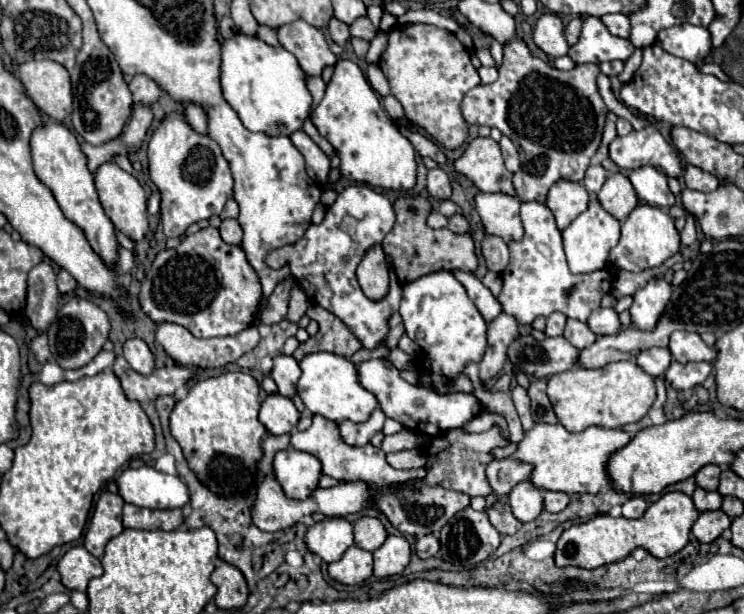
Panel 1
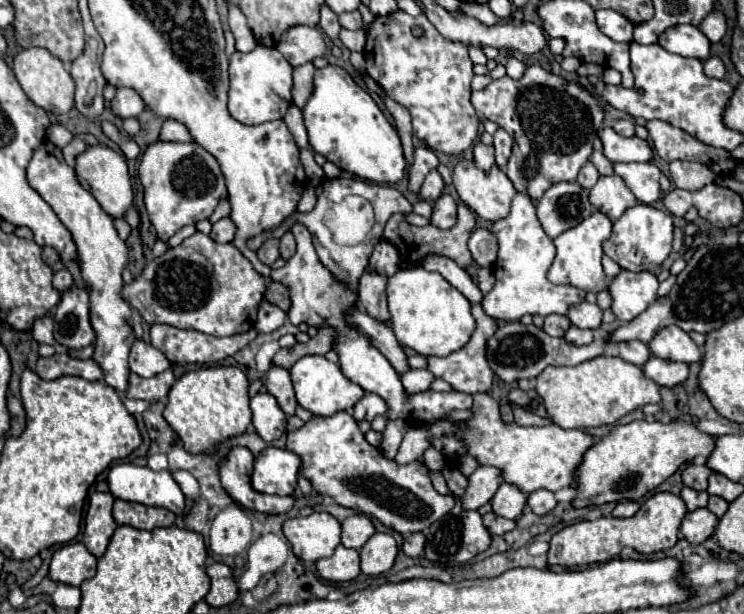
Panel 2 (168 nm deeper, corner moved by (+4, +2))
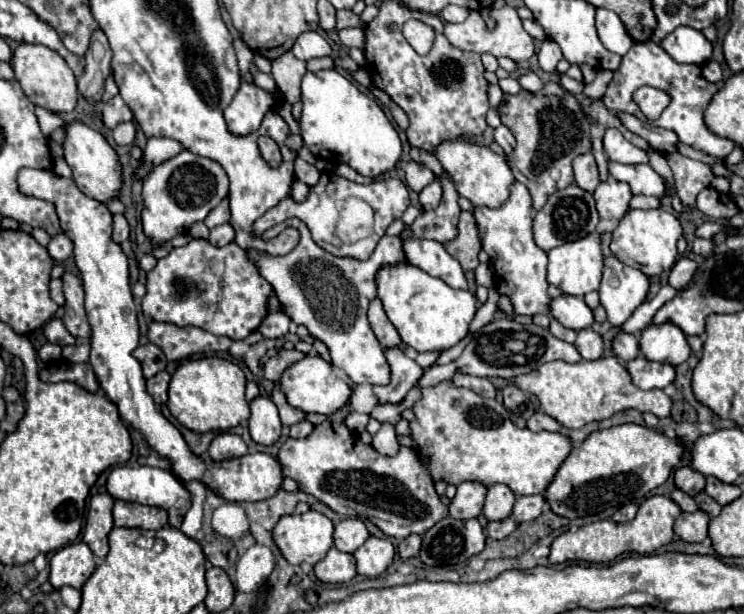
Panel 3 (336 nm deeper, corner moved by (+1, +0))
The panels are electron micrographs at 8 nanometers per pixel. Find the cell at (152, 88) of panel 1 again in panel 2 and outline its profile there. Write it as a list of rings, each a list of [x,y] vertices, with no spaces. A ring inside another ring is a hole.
[[[126,87],[116,89],[116,95],[110,103],[110,111],[120,117],[138,117],[144,111],[144,101],[140,99],[140,95],[136,95],[136,91],[128,91]]]

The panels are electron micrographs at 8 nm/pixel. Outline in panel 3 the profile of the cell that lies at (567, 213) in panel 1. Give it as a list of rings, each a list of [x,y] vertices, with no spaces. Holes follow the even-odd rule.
[[[569,185],[565,189],[559,189],[555,191],[545,207],[541,211],[537,211],[535,215],[535,221],[533,221],[533,235],[535,235],[535,243],[543,249],[543,251],[549,251],[553,247],[559,247],[567,241],[575,241],[575,239],[581,239],[589,233],[593,233],[597,229],[597,223],[599,223],[599,215],[597,215],[597,209],[595,209],[595,201],[593,201],[593,195],[579,189],[579,185]]]

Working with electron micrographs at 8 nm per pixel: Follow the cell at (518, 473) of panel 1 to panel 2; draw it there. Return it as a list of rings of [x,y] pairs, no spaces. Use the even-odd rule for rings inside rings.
[[[478,467],[470,477],[468,477],[468,487],[464,495],[460,497],[460,503],[464,509],[478,509],[486,505],[492,495],[496,493],[496,487],[502,483],[500,471],[496,467]]]

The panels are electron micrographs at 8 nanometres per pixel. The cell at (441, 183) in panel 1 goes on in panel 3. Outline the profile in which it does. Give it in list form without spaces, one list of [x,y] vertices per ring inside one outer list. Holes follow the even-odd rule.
[[[435,179],[433,183],[429,183],[429,185],[419,193],[419,201],[421,201],[421,205],[423,205],[425,211],[431,211],[431,209],[435,209],[435,207],[439,205],[441,195],[443,195],[443,187],[441,187],[441,183]]]

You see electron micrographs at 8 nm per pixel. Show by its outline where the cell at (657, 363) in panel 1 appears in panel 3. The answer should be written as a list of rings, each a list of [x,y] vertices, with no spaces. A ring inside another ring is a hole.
[[[617,333],[613,339],[613,351],[619,359],[623,359],[627,363],[639,355],[639,341],[635,335]]]

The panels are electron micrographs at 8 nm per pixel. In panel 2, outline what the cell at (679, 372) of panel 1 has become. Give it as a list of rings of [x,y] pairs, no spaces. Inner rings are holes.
[[[650,357],[642,365],[642,371],[648,379],[652,379],[654,383],[658,383],[662,387],[680,385],[688,377],[688,365],[686,363],[674,363],[674,361],[666,361],[660,357]]]

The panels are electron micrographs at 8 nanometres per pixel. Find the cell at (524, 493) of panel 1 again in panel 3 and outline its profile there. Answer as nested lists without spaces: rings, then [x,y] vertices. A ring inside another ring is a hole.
[[[489,485],[487,487],[487,497],[485,497],[485,507],[483,513],[489,521],[501,521],[507,519],[513,513],[515,505],[515,493],[507,489],[507,485]]]

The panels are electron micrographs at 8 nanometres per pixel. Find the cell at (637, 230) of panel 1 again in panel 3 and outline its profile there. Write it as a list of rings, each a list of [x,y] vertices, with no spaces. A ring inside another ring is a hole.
[[[631,209],[619,223],[619,227],[613,231],[611,239],[611,253],[625,265],[635,267],[643,271],[645,275],[661,275],[673,267],[677,261],[677,239],[681,237],[681,223],[679,219],[663,209]]]

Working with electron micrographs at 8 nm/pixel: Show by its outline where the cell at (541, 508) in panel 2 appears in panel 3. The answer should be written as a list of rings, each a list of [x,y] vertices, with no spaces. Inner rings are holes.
[[[529,495],[529,497],[517,497],[513,507],[513,519],[517,521],[533,521],[543,513],[543,507],[547,505],[547,499],[543,495]]]

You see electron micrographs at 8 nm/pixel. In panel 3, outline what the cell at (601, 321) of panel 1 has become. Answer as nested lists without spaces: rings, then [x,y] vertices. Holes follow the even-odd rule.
[[[555,297],[551,299],[551,317],[555,317],[563,327],[587,329],[593,325],[593,311],[587,307],[583,297]]]

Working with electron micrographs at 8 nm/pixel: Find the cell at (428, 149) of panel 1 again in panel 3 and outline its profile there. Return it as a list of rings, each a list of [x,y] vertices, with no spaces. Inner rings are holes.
[[[417,161],[403,163],[403,171],[405,171],[407,187],[413,189],[415,193],[419,193],[425,185],[429,185],[435,179],[435,173],[431,169],[427,169],[423,163],[417,163]]]

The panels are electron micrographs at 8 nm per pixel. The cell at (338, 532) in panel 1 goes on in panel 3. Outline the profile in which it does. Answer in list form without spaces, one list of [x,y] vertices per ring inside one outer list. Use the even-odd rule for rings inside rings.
[[[313,509],[303,515],[285,515],[275,525],[273,539],[289,563],[315,565],[333,547],[333,523]]]

